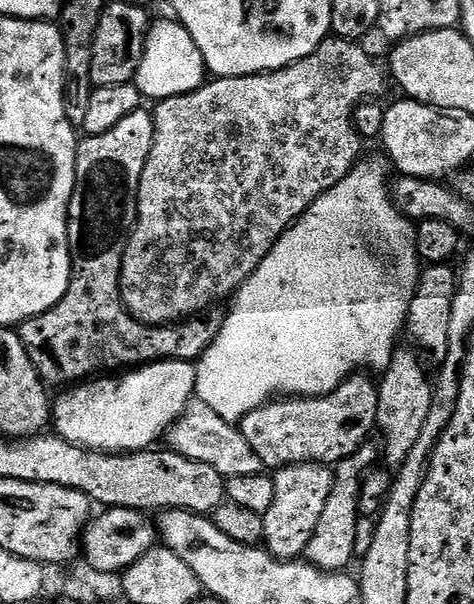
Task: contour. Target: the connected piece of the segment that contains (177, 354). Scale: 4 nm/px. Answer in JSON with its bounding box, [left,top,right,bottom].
[19,110,221,386]

